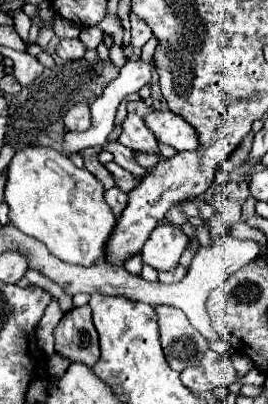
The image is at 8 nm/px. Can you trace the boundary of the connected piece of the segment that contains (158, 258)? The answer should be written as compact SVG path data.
M157 225L143 245L143 263L151 265L159 273L175 269L187 241L189 239L181 229L171 225Z

